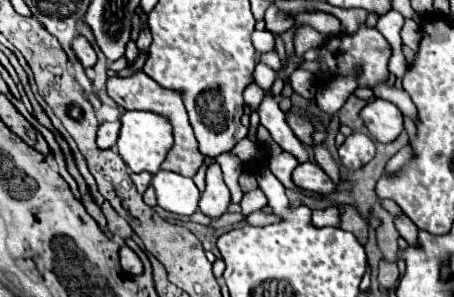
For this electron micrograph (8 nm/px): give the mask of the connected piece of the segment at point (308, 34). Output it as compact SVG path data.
M300 27L298 33L296 33L296 37L294 37L296 55L302 57L308 51L308 47L318 47L320 43L324 43L324 39L326 37L322 33L318 33L316 29L312 29L312 27Z

